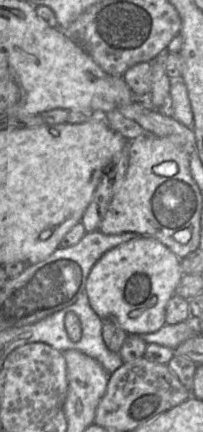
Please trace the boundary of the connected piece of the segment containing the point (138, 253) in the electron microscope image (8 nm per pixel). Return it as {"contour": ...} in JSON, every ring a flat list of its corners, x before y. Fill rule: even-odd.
{"contour":[[138,235,98,259,84,291,90,307,102,320,115,322,127,334,147,334,166,324,167,303,183,275,180,259,168,247,153,237]]}

